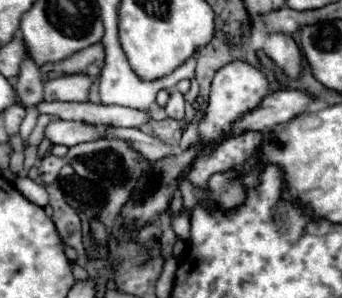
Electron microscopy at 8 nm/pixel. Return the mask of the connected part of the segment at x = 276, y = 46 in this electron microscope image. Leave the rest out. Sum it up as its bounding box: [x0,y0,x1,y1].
[264,33,302,77]

